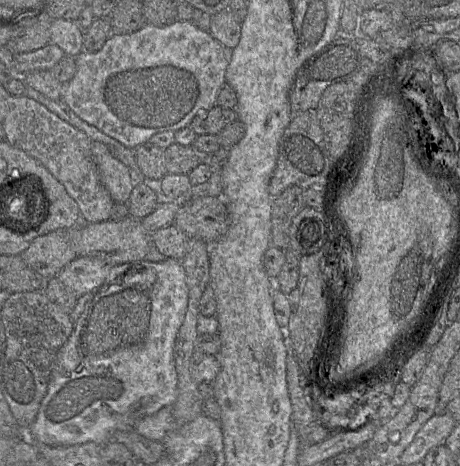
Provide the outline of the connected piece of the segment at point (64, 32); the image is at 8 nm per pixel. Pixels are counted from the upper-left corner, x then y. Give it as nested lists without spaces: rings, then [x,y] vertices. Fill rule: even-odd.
[[[51,20],[50,43],[61,48],[66,56],[77,57],[83,51],[84,31],[77,21]]]

